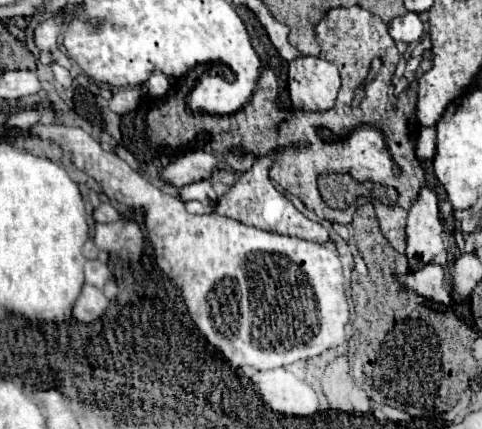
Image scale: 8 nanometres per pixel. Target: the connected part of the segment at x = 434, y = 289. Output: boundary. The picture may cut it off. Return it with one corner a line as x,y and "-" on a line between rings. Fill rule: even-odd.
430,265
430,269
412,271
410,275
396,275
396,279
402,279
410,291
418,291
418,295
426,295
428,299
434,299
436,303
450,305
450,293
444,285
444,277
436,277
436,265

